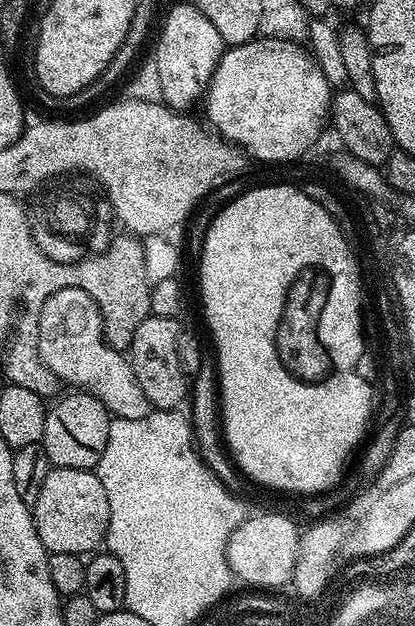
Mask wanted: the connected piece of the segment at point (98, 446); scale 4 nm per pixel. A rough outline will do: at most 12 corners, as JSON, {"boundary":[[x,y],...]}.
{"boundary":[[84,391],[48,406],[50,466],[93,471],[111,414]]}

